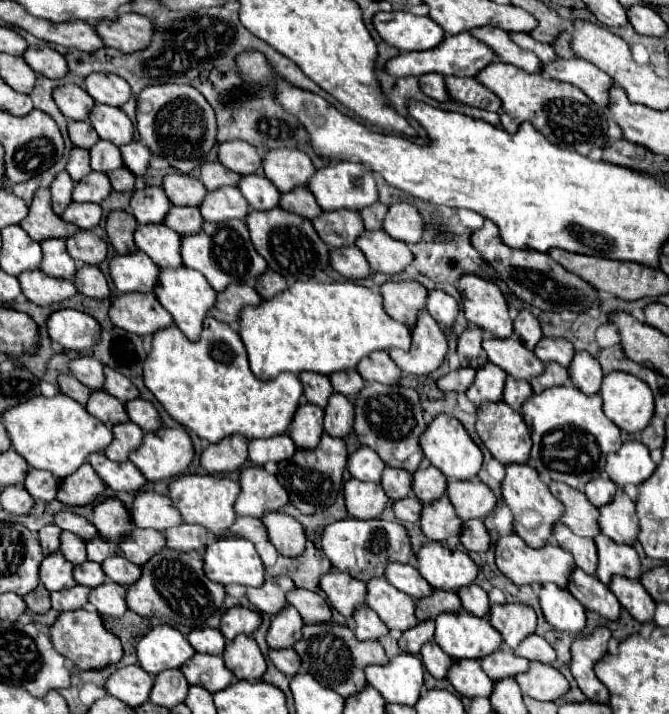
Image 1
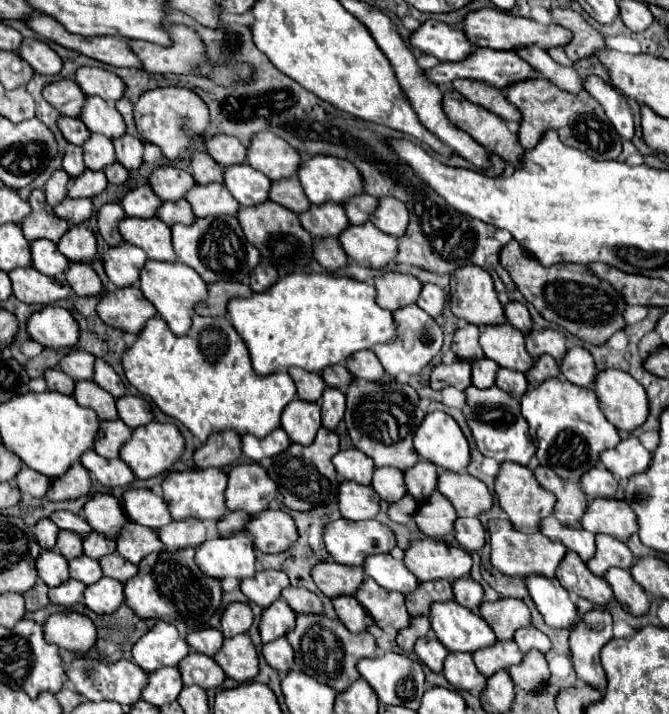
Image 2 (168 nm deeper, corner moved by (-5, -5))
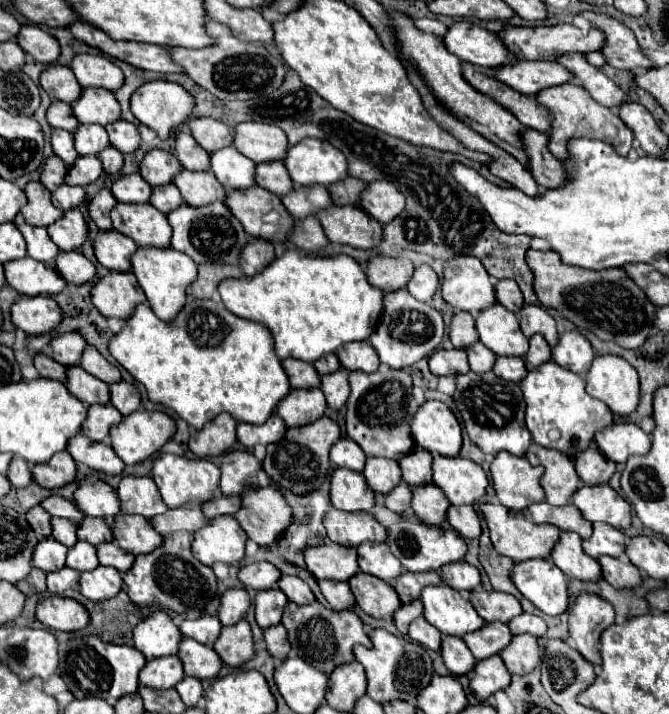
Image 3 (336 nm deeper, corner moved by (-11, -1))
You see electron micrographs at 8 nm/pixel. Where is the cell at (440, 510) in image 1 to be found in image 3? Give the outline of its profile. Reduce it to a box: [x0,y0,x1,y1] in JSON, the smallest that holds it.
[411,484,451,526]

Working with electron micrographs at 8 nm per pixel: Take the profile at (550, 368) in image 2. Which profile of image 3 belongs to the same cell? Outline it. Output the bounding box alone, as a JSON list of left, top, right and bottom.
[529,336,551,370]

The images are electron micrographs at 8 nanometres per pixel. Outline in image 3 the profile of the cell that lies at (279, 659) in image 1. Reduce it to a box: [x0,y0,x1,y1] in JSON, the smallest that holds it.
[265,624,291,660]

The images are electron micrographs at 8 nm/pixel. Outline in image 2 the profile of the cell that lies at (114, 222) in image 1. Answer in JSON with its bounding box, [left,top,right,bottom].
[97,202,125,246]

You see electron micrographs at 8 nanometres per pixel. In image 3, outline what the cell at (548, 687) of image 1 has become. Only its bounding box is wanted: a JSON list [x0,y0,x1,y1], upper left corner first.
[499,636,541,676]

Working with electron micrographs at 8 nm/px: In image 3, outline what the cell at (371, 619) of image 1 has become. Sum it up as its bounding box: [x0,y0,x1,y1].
[319,580,355,610]

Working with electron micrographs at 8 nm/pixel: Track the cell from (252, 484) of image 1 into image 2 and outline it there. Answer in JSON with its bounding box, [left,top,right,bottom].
[225,462,275,514]

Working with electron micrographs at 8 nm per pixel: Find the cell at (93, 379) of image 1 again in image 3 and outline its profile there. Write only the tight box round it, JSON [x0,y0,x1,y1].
[51,334,87,366]

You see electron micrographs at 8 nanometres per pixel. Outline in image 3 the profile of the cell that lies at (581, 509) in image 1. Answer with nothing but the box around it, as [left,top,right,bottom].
[527,444,581,506]

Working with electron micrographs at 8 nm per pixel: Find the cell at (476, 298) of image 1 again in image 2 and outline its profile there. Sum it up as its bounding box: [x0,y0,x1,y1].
[449,266,505,326]

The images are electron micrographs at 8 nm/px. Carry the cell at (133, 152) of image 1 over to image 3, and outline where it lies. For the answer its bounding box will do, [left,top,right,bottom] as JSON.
[107,120,141,154]

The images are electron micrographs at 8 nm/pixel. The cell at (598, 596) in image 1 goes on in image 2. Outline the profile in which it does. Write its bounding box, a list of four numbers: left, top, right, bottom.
[555,552,613,606]

